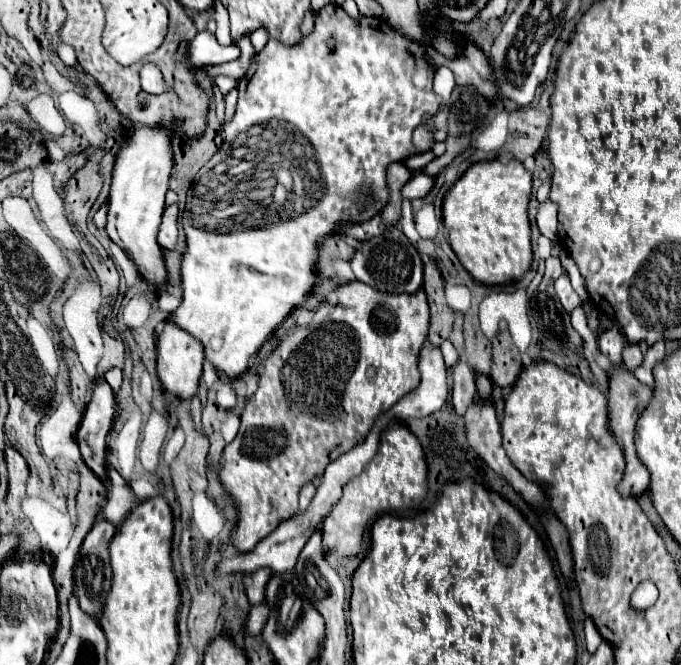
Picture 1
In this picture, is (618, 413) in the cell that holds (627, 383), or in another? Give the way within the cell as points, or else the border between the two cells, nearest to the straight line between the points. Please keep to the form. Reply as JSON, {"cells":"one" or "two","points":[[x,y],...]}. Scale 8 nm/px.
{"cells":"one","points":[[626,399]]}

